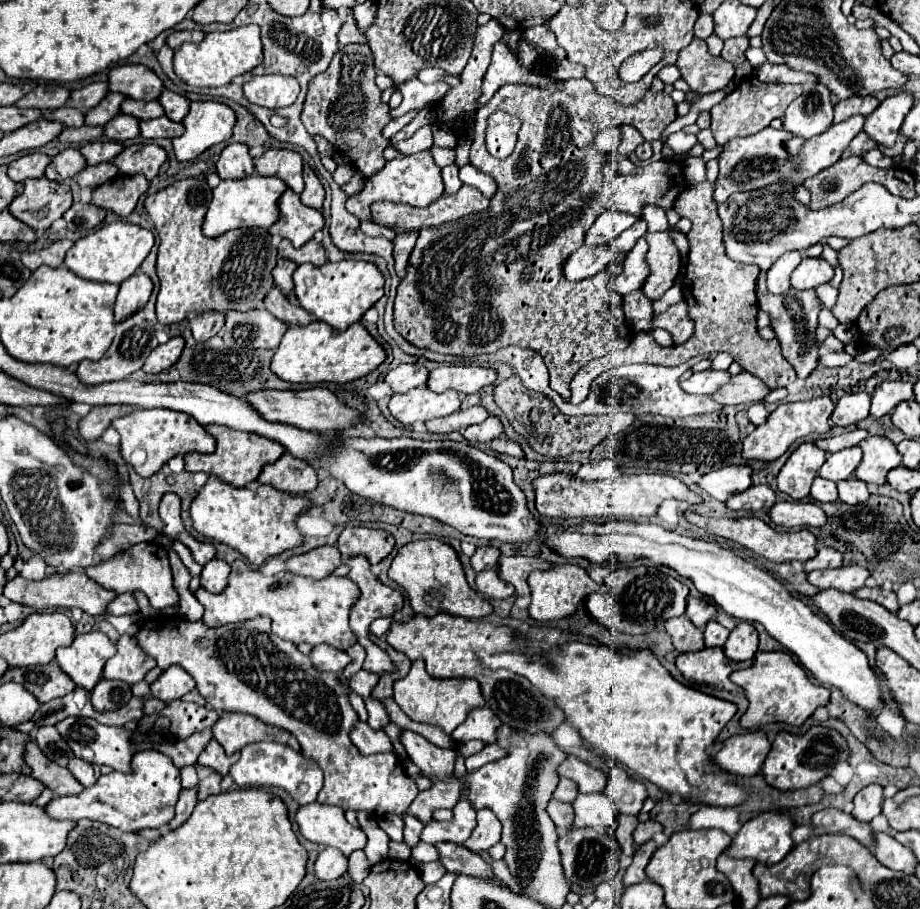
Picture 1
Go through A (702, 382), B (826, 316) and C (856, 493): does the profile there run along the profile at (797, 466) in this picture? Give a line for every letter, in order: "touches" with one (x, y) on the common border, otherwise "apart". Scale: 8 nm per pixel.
A: apart
B: apart
C: apart

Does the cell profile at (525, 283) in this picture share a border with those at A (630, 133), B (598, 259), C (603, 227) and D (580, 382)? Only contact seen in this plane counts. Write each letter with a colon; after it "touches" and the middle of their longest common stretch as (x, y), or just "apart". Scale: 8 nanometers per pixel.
A: touches (636, 129)
B: touches (580, 279)
C: touches (606, 211)
D: touches (585, 365)

